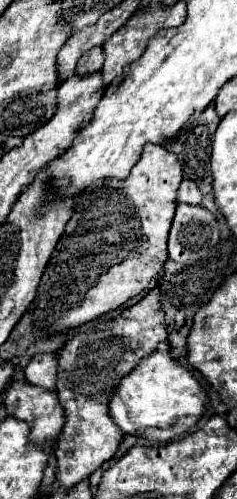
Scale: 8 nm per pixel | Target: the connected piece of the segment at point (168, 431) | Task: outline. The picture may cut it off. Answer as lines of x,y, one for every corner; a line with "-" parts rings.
154,351
120,381
116,395
110,401
110,417
126,435
166,443
194,427
204,415
206,407
208,395
192,371
182,367
168,353

